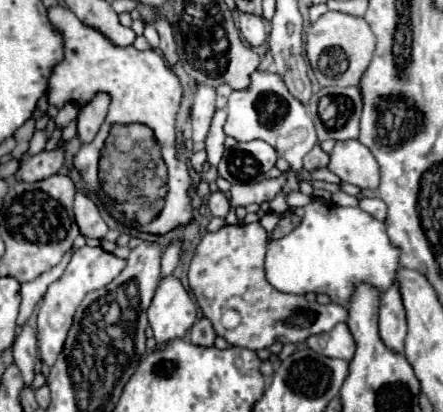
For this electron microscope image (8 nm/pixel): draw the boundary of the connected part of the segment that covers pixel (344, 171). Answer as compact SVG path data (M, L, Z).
M337 141L329 155L327 169L359 189L377 189L381 183L377 159L359 141Z

